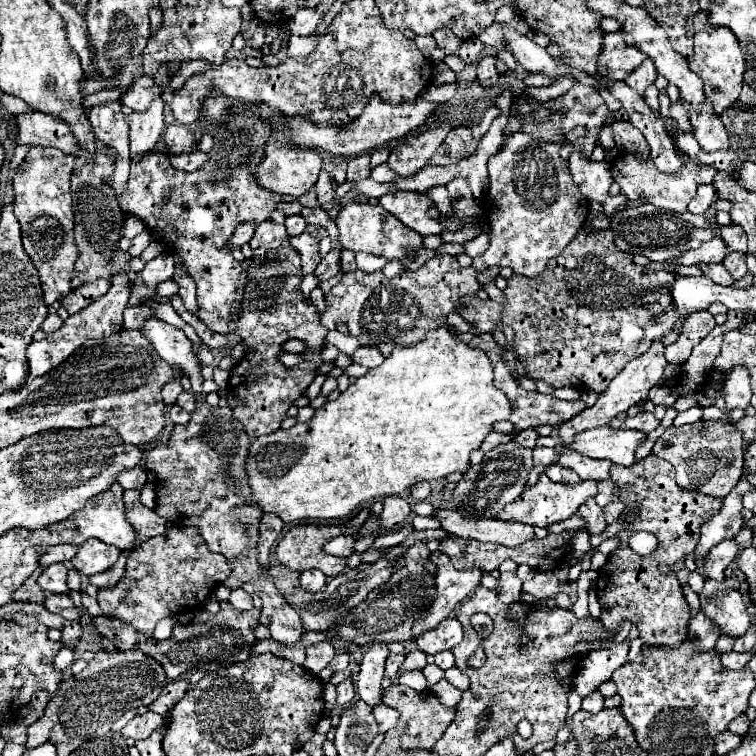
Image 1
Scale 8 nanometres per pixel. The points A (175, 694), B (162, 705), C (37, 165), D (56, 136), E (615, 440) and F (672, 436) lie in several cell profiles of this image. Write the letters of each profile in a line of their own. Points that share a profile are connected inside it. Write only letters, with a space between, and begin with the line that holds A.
A B
C
D
E
F

